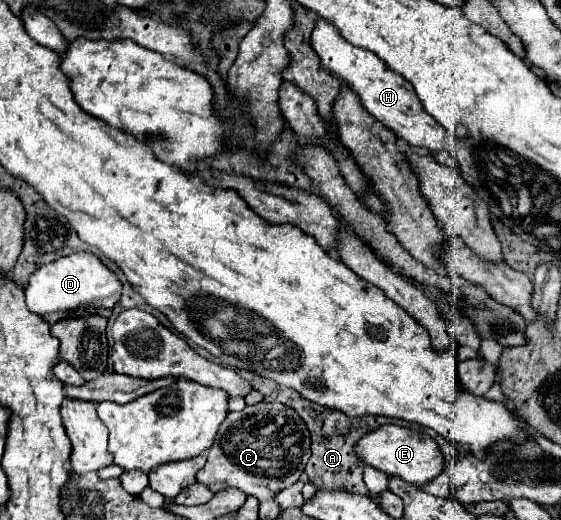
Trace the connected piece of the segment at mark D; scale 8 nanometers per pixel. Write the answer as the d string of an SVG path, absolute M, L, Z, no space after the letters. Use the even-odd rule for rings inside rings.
M72 253L40 267L26 285L28 309L36 315L72 311L82 307L114 307L120 301L122 283L94 253Z

